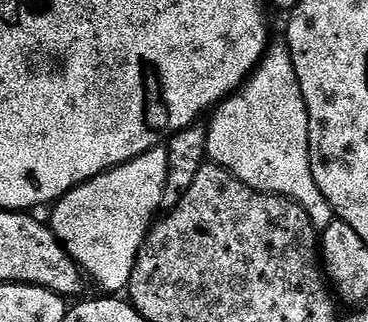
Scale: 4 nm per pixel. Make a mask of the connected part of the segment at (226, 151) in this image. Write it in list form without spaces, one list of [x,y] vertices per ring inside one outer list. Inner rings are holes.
[[[282,47],[282,49],[271,48],[267,52],[266,56],[263,57],[262,62],[254,68],[254,72],[250,74],[242,83],[242,88],[238,90],[237,93],[226,98],[221,105],[217,106],[213,110],[212,118],[214,119],[211,123],[208,123],[208,137],[207,137],[207,158],[212,159],[213,164],[221,165],[222,168],[229,170],[230,173],[233,173],[235,177],[238,177],[242,180],[250,180],[257,188],[272,192],[280,193],[283,196],[293,197],[298,201],[299,204],[305,207],[305,211],[308,216],[312,219],[315,228],[323,229],[327,227],[331,222],[331,215],[333,214],[333,209],[330,204],[328,204],[323,199],[323,195],[319,190],[318,185],[315,183],[314,176],[311,173],[311,161],[312,150],[310,147],[310,115],[309,107],[307,105],[308,97],[307,94],[302,91],[302,81],[298,78],[297,69],[294,66],[293,59],[290,57],[289,48]]]

